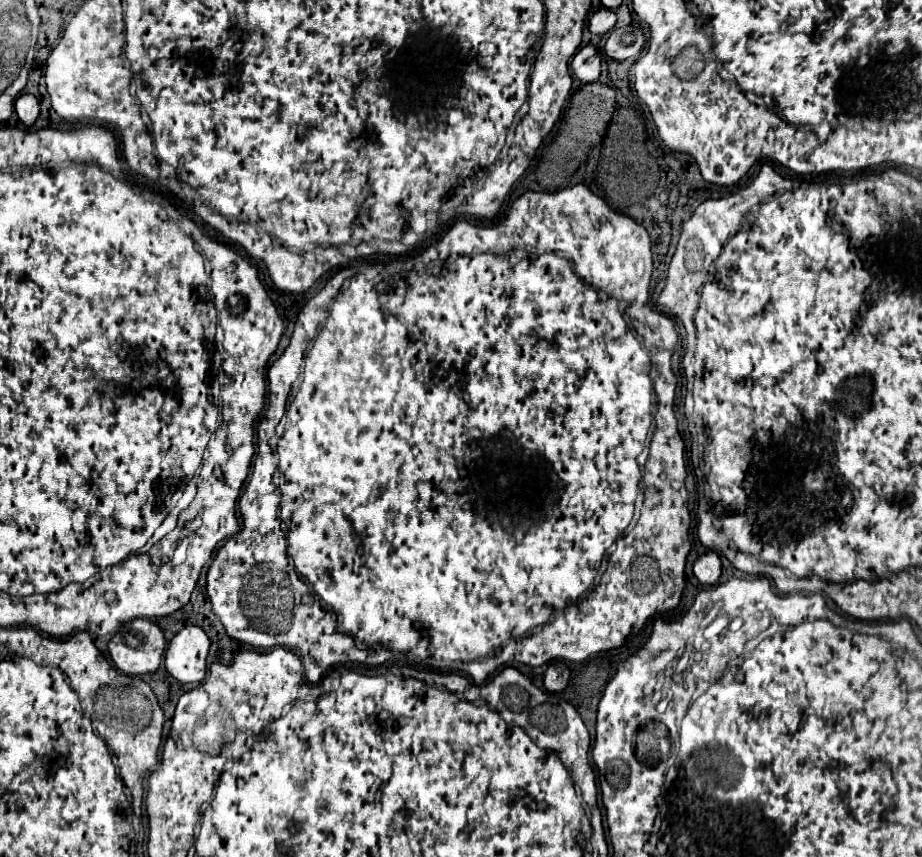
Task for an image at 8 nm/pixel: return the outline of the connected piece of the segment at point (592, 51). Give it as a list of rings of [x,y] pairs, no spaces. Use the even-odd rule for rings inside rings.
[[[584,45],[572,59],[570,63],[574,75],[582,83],[592,83],[600,77],[602,73],[602,57],[594,45]]]

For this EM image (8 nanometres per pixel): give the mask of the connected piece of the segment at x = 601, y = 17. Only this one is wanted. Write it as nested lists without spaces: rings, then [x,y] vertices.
[[[600,9],[590,17],[588,29],[594,35],[606,35],[608,31],[612,31],[616,25],[616,13],[610,9]]]

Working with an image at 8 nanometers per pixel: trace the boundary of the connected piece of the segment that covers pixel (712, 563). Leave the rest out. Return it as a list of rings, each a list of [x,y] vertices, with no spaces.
[[[704,553],[694,563],[694,577],[702,585],[714,585],[722,573],[722,561],[716,553]]]

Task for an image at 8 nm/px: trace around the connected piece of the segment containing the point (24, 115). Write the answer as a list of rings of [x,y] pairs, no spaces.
[[[20,95],[16,99],[16,113],[24,125],[34,125],[40,115],[40,101],[34,95]]]

